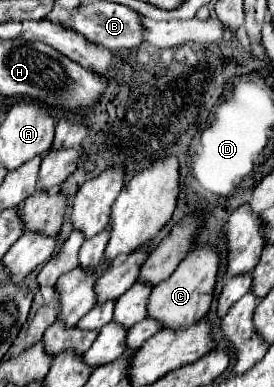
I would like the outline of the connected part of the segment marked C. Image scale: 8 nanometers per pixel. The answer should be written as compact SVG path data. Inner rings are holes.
M200 247L190 251L182 259L178 269L166 281L158 283L152 289L148 299L148 317L158 321L162 329L184 329L204 319L214 297L216 273L218 273L218 253L212 247Z

